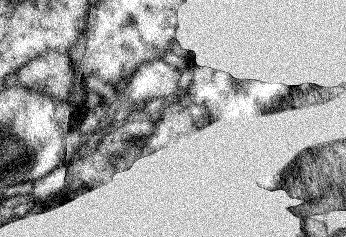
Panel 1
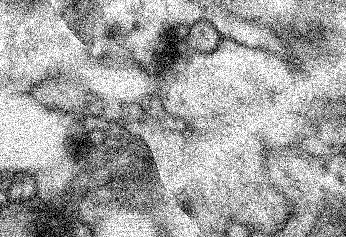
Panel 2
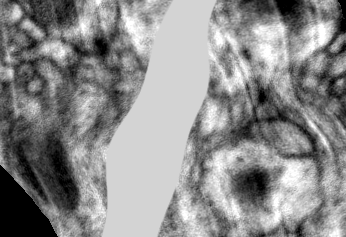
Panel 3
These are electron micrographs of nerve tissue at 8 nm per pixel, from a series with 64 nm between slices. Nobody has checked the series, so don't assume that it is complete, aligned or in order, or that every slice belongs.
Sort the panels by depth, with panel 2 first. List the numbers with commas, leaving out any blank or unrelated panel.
2, 1, 3

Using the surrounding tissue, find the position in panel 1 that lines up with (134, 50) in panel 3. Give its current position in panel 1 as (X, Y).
(112, 77)

